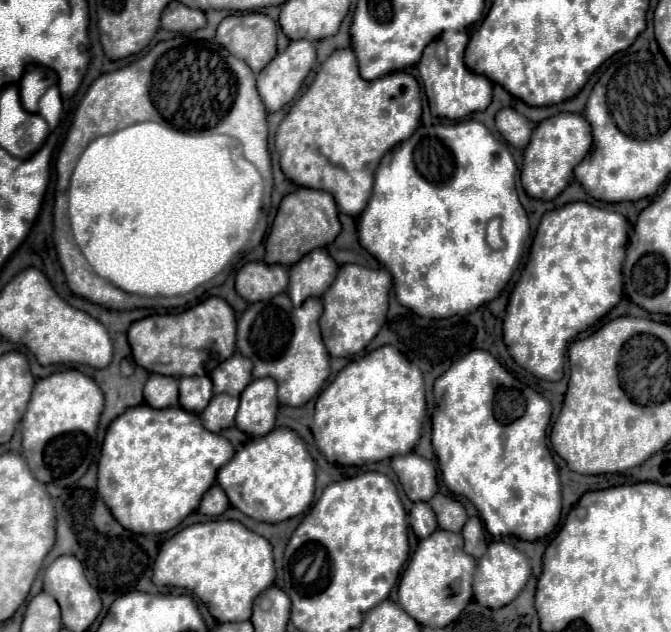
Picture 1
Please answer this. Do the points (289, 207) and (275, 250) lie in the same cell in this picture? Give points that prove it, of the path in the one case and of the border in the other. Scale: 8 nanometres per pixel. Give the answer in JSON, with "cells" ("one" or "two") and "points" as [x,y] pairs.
{"cells":"one","points":[[276,229]]}

